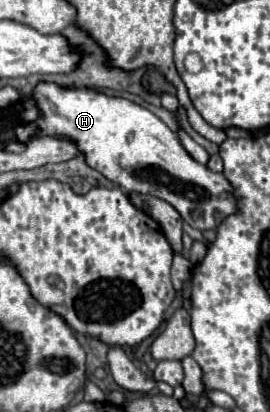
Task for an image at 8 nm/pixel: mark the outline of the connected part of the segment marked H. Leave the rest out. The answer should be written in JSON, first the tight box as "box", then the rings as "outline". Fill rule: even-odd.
{"box":[18,83,238,231],"outline":[[[40,83],[34,89],[42,119],[18,125],[20,141],[36,135],[60,137],[74,143],[86,157],[86,163],[126,191],[152,195],[168,201],[182,219],[200,231],[218,229],[226,217],[238,213],[234,187],[222,175],[194,161],[180,139],[148,109],[120,97],[106,97],[92,89],[64,89],[56,83]]]}

